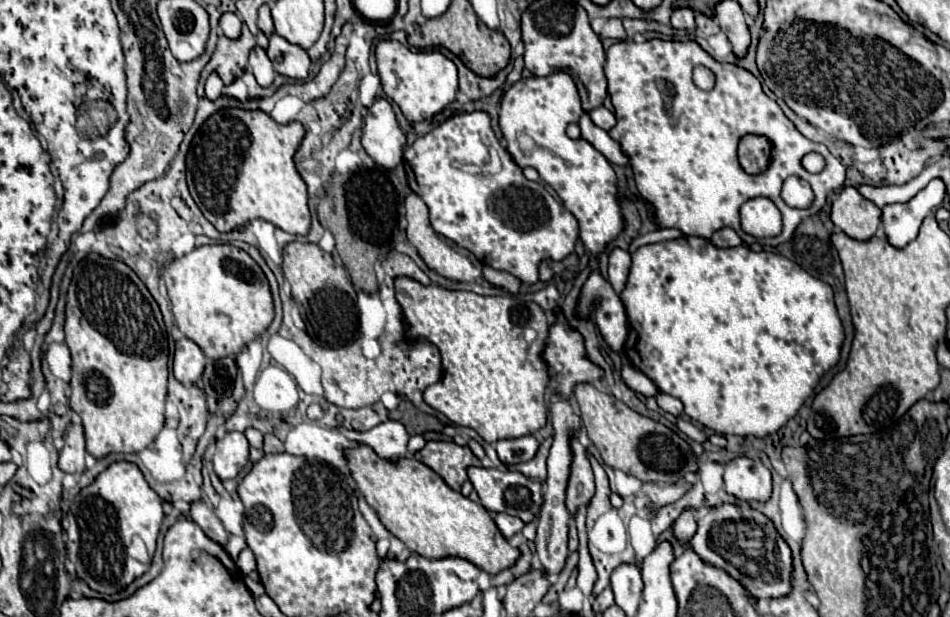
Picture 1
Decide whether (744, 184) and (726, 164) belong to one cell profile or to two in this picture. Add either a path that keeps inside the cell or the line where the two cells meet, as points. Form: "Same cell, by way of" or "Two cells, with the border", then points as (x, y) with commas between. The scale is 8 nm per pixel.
Same cell, by way of (737, 184)

